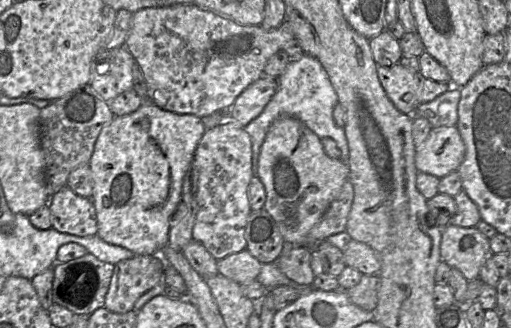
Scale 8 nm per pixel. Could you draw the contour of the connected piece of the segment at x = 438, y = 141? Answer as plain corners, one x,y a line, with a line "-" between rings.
456,126
432,127
427,139
416,147
415,165
418,172
439,179
457,171
465,157
465,144

